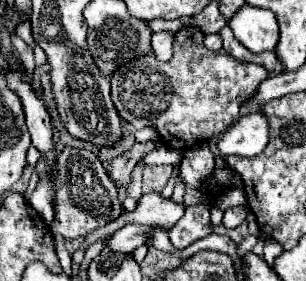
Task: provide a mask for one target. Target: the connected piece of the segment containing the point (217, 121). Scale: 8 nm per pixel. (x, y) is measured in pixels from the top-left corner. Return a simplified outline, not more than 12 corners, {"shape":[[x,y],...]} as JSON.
{"shape":[[204,46],[118,64],[112,102],[170,148],[224,134],[268,70]]}

